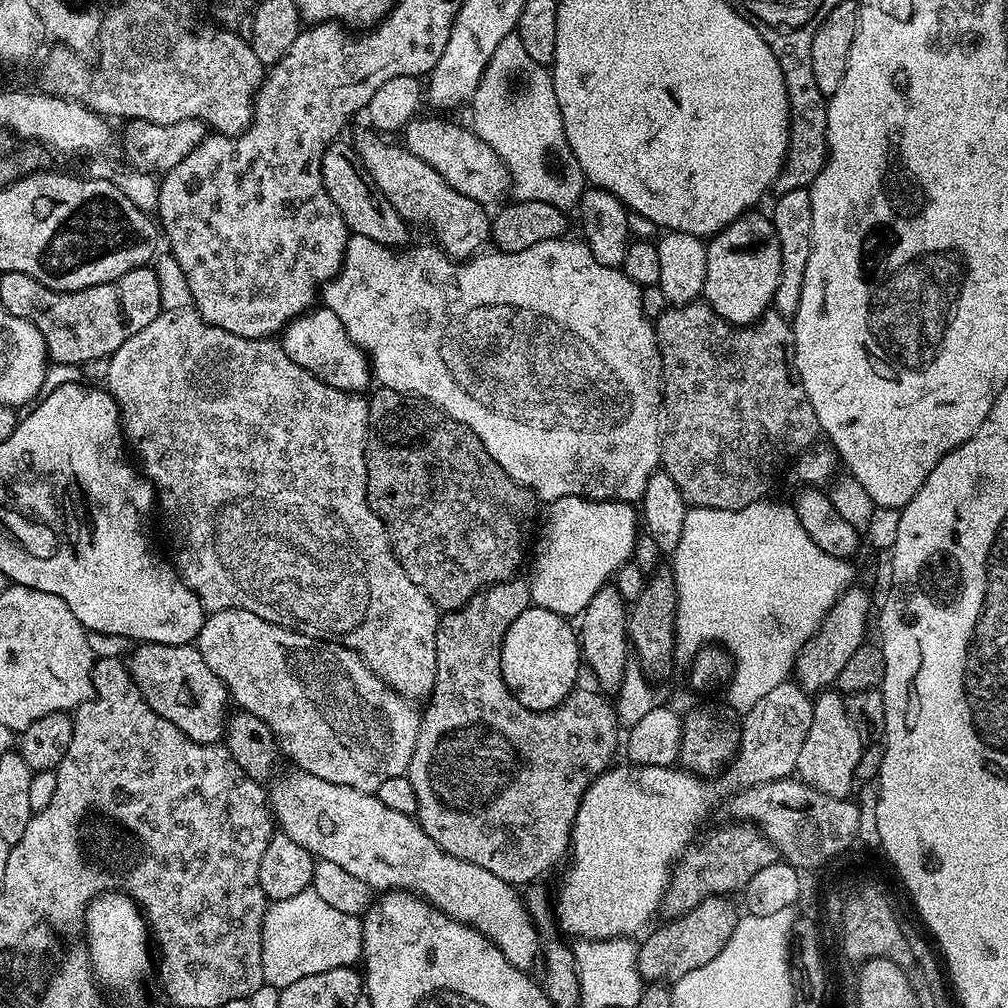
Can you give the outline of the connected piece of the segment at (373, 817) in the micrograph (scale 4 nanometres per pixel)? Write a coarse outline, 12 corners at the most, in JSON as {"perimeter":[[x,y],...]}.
{"perimeter":[[292,770],[270,807],[317,860],[411,892],[528,974],[513,885],[443,852],[373,793]]}

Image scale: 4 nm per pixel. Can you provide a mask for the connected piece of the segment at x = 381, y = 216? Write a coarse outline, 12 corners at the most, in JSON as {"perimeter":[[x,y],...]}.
{"perimeter":[[351,143],[322,154],[322,182],[351,235],[403,249],[409,225]]}

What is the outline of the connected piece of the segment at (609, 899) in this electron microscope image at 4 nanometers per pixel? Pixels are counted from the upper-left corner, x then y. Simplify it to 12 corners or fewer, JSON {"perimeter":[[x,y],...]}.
{"perimeter":[[774,686],[715,779],[603,772],[554,892],[581,941],[639,937],[700,819],[795,773],[813,697]]}

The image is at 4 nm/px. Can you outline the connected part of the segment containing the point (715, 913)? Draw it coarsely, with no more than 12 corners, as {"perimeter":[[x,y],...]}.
{"perimeter":[[711,896],[653,927],[642,980],[675,982],[722,954],[738,911]]}

